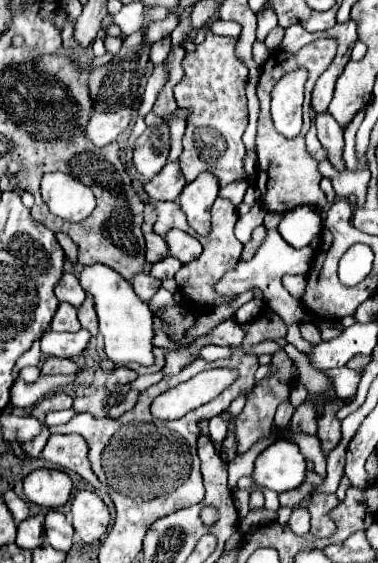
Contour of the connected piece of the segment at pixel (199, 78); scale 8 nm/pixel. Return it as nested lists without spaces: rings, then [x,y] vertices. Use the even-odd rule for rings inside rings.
[[[208,33],[206,39],[184,57],[184,79],[174,87],[174,97],[178,107],[192,109],[188,127],[184,133],[184,151],[180,155],[180,169],[186,181],[194,181],[200,171],[214,173],[222,185],[232,183],[244,175],[242,159],[246,147],[242,143],[242,133],[248,125],[248,109],[244,95],[244,77],[248,67],[236,57],[234,37],[220,37]]]

